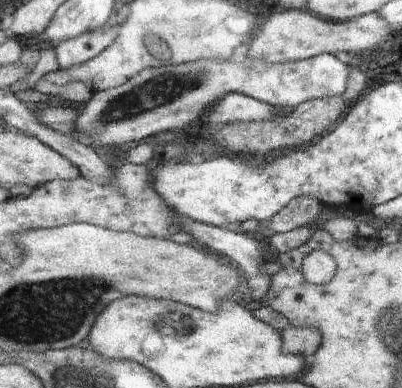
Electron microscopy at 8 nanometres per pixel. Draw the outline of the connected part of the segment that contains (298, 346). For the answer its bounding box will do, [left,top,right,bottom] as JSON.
[281,325,321,360]

